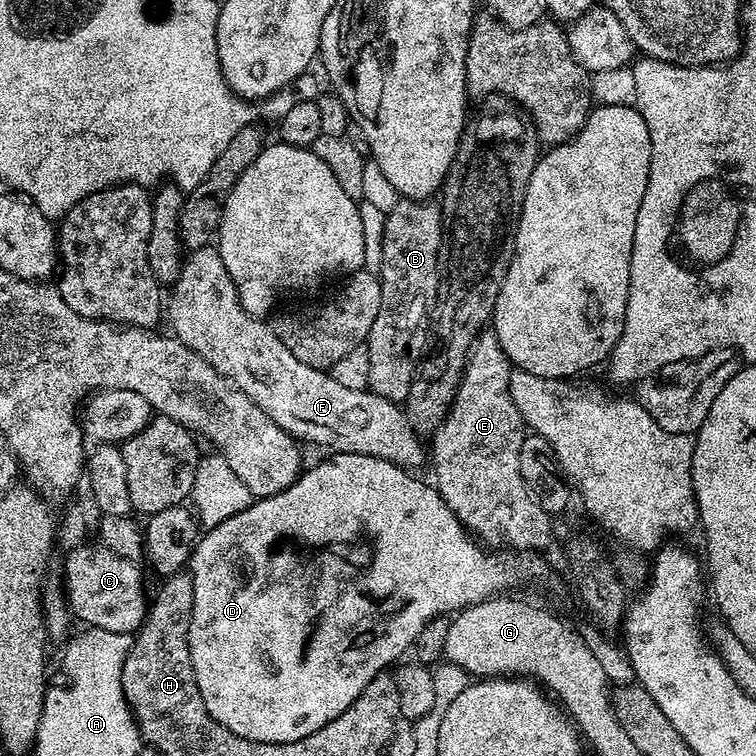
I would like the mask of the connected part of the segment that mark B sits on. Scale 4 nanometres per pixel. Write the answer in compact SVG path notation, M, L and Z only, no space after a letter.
M407 198L397 199L396 204L383 217L384 245L380 248L380 289L382 306L366 341L368 346L368 388L374 395L393 402L402 402L410 394L410 386L417 379L416 363L428 344L428 307L435 305L440 291L440 262L444 246L444 217L436 202L423 202Z

